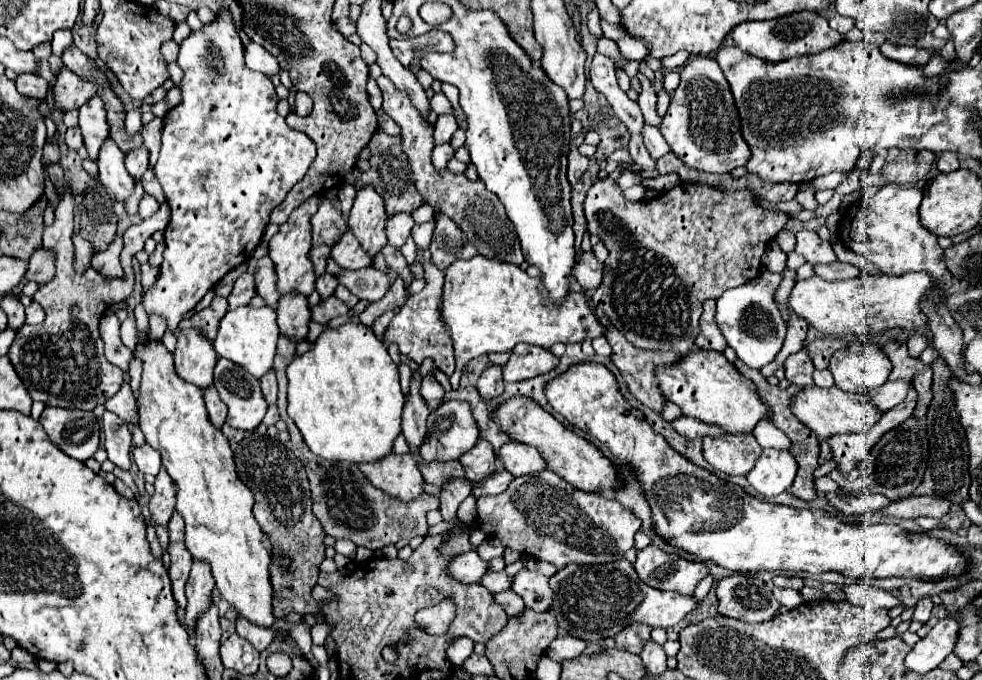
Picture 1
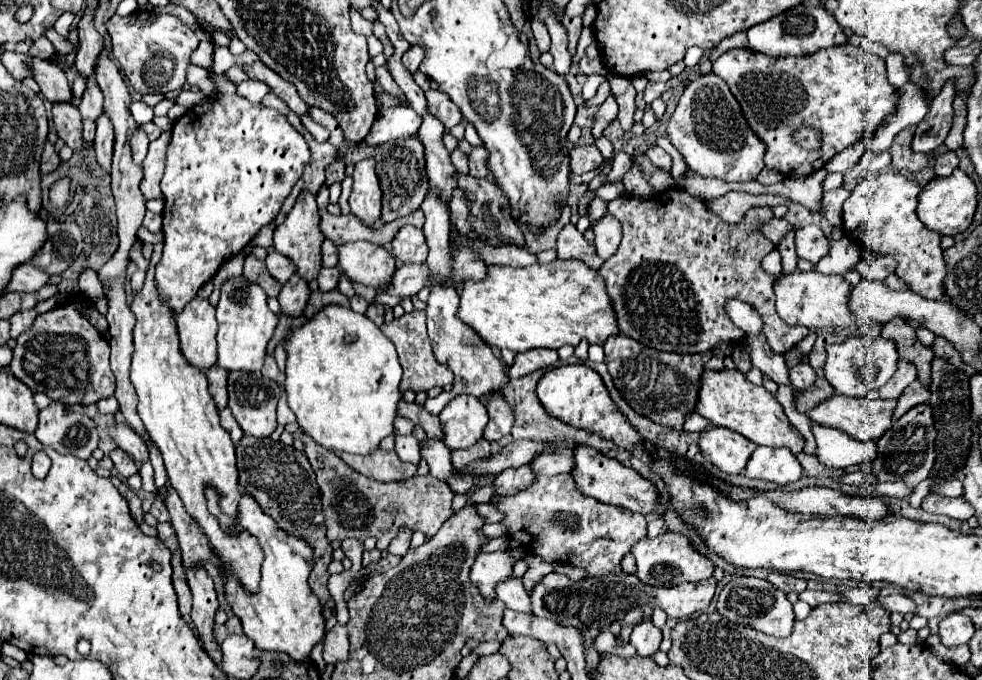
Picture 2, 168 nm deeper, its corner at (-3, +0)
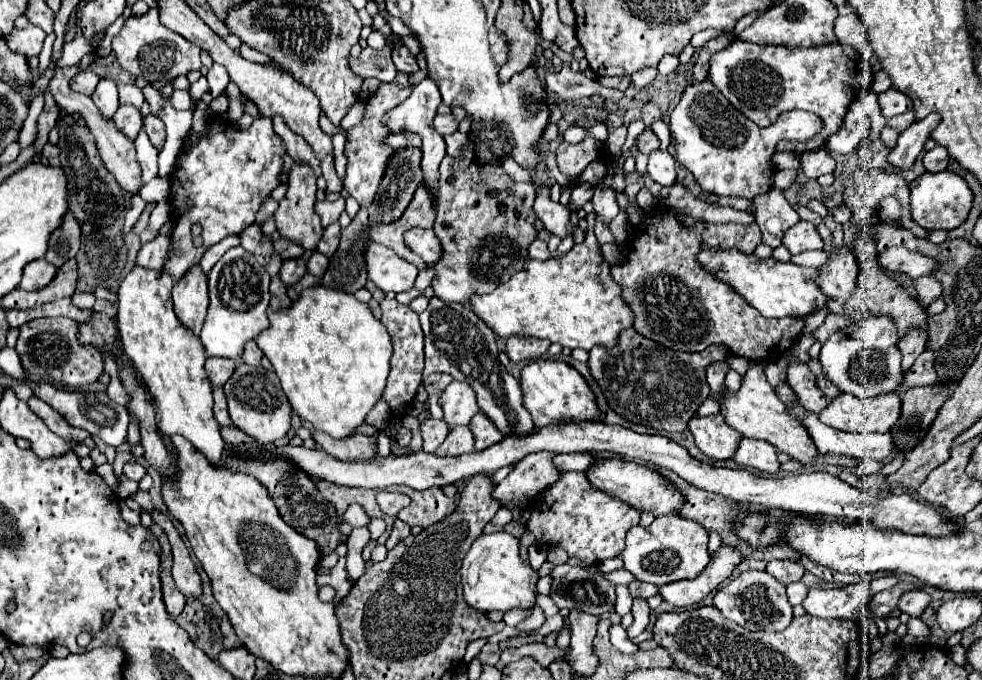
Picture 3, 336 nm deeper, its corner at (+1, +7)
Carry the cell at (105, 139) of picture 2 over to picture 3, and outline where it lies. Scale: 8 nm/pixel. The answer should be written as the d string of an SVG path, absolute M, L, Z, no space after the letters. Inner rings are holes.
M102 78L92 94L94 104L98 106L98 110L106 116L112 118L114 112L118 110L118 90L116 90L116 82L114 80L106 80Z

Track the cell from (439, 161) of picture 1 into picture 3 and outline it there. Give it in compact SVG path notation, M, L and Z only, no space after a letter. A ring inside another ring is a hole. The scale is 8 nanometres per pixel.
M436 114L434 128L436 128L438 134L446 136L446 134L452 134L452 132L458 130L458 122L456 122L456 118L452 114Z

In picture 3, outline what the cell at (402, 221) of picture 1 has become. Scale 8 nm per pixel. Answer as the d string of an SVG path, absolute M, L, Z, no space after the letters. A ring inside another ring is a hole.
M412 228L404 234L404 238L406 238L406 244L410 246L410 250L416 252L418 256L422 256L428 266L434 266L442 258L442 246L438 244L438 238L434 236L432 230Z

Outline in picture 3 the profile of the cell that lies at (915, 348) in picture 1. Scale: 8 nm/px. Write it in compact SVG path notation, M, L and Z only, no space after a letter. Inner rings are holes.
M924 276L924 278L912 280L912 282L914 282L914 286L916 286L917 299L920 300L920 302L924 302L926 306L942 294L943 288L934 276Z

